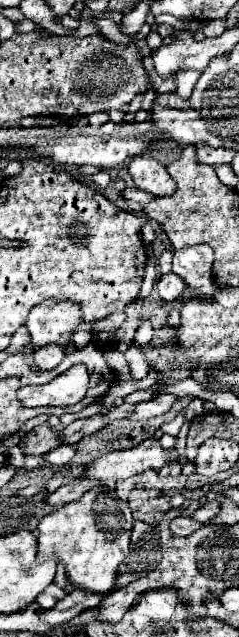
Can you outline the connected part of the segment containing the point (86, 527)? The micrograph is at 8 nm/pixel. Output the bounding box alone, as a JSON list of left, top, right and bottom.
[38,489,130,593]

